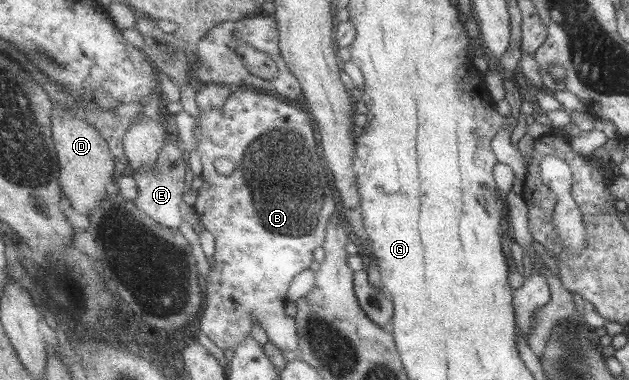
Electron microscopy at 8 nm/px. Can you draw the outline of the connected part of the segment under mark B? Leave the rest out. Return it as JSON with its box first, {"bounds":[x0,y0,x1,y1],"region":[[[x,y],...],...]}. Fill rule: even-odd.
{"bounds":[193,87,338,360],"region":[[[252,87],[236,89],[227,104],[221,110],[202,111],[201,117],[201,138],[197,153],[203,163],[202,177],[203,184],[197,192],[197,198],[193,206],[200,215],[200,221],[204,227],[215,238],[215,255],[211,261],[210,273],[204,277],[206,285],[207,305],[200,317],[200,329],[213,341],[214,345],[220,349],[238,349],[248,337],[253,333],[253,327],[261,327],[268,337],[268,341],[283,351],[293,351],[299,360],[304,359],[302,349],[300,348],[300,335],[298,321],[294,317],[287,315],[288,293],[295,277],[303,270],[309,269],[311,263],[315,260],[315,250],[326,242],[326,233],[328,223],[337,209],[338,192],[331,189],[331,181],[327,177],[327,169],[323,167],[323,157],[321,157],[320,138],[317,133],[317,125],[311,113],[295,107],[295,102],[287,101],[279,96],[269,94],[261,90],[255,90]],[[219,157],[225,157],[233,162],[235,170],[229,176],[220,175],[215,170],[215,161]]]}

